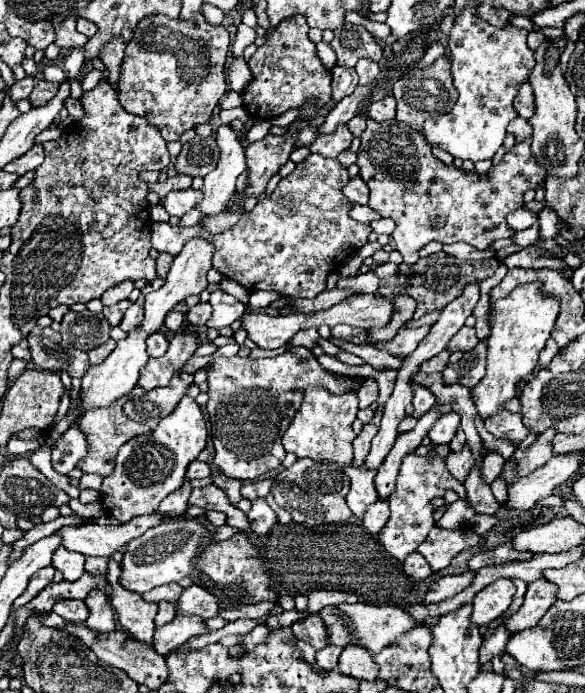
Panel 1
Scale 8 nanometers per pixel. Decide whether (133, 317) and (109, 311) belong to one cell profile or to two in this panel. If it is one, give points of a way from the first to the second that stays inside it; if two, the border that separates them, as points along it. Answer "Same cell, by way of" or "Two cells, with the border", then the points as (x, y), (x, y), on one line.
Two cells, with the border (119, 326), (120, 322), (122, 321), (122, 318), (124, 317), (124, 314), (126, 313), (126, 310), (128, 310), (128, 308), (133, 304)

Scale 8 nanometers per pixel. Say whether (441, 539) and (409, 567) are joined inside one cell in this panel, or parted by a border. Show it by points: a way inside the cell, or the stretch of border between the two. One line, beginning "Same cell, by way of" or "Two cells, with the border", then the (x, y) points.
Two cells, with the border (417, 551), (420, 554), (422, 554), (424, 558), (426, 558), (433, 573)

